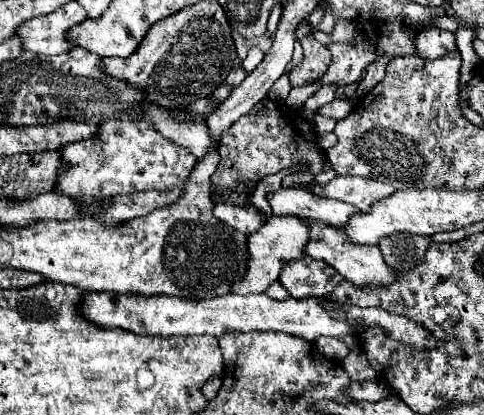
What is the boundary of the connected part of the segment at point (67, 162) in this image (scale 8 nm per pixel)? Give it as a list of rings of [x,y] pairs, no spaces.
[[[109,119],[101,123],[95,139],[69,143],[61,149],[63,167],[59,169],[57,187],[73,199],[101,199],[113,195],[131,195],[137,191],[165,191],[181,185],[195,167],[197,159],[185,147],[159,135],[155,123]]]

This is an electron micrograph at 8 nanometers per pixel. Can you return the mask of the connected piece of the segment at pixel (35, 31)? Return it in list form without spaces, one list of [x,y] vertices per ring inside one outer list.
[[[67,3],[59,7],[59,11],[29,19],[17,29],[17,35],[23,39],[25,51],[59,55],[75,47],[75,43],[67,39],[67,29],[83,23],[85,19],[87,13],[83,11],[83,7],[79,7],[79,3]]]

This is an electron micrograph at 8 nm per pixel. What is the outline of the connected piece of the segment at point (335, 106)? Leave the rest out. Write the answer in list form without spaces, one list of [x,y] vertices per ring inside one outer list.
[[[333,99],[331,103],[323,105],[317,113],[331,117],[331,119],[345,119],[353,111],[353,105],[349,99]]]

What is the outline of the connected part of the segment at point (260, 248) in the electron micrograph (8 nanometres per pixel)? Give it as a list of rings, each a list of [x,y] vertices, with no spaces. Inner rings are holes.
[[[271,215],[265,225],[251,233],[247,239],[247,247],[249,247],[249,267],[247,267],[247,275],[241,283],[235,283],[235,287],[231,289],[231,293],[237,295],[253,295],[253,293],[263,293],[277,277],[279,271],[291,261],[291,259],[303,259],[305,251],[303,245],[307,245],[307,221],[295,217],[295,215],[283,215],[283,217],[275,217]]]

